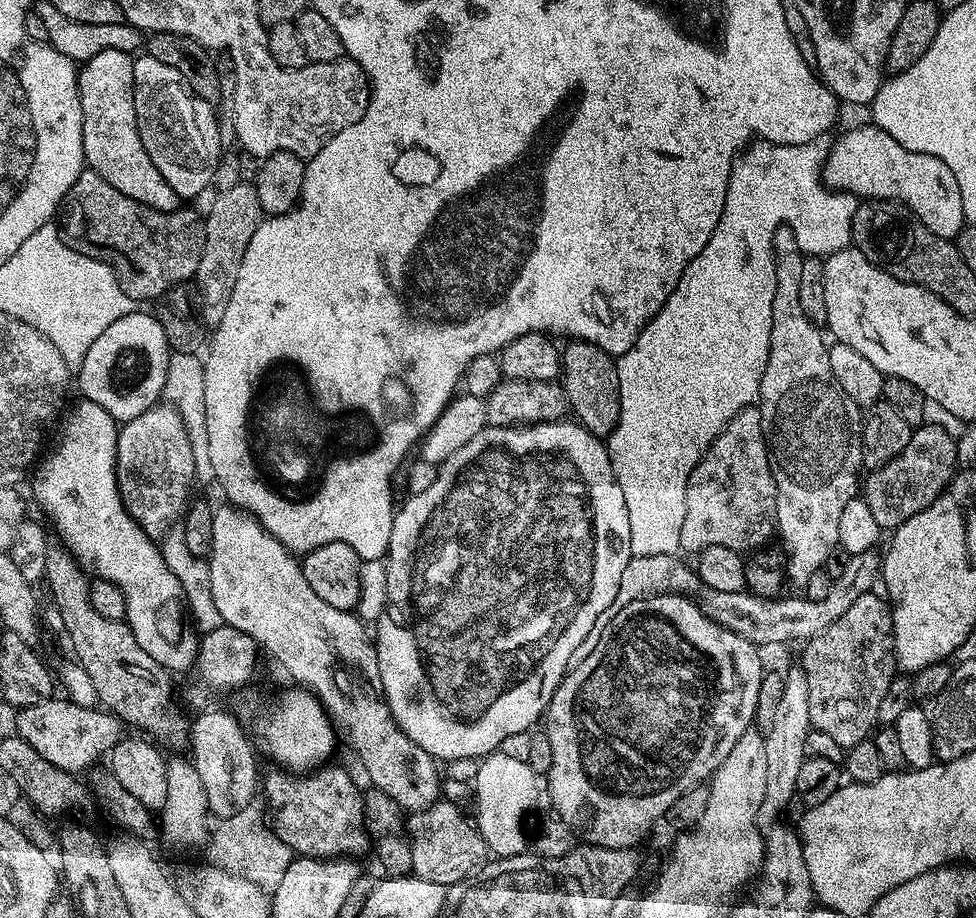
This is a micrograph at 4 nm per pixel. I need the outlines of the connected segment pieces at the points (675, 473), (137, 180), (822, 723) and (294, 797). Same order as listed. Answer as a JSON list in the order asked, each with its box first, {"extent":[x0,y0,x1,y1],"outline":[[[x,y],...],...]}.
[{"extent":[606,138,858,556],"outline":[[[824,138],[799,146],[773,144],[771,140],[756,140],[749,144],[746,150],[741,151],[732,164],[732,173],[728,179],[728,189],[722,206],[722,218],[718,218],[718,226],[714,226],[714,234],[710,234],[710,242],[706,242],[702,254],[698,254],[698,258],[694,258],[686,266],[686,270],[682,274],[682,278],[678,278],[670,298],[666,298],[662,310],[658,310],[658,314],[653,316],[646,327],[640,331],[634,346],[630,346],[630,350],[623,352],[616,360],[620,413],[616,428],[606,438],[606,447],[614,470],[614,478],[618,482],[618,486],[622,486],[622,498],[626,498],[626,510],[630,518],[630,546],[633,556],[676,554],[681,551],[682,522],[686,522],[686,490],[694,466],[698,466],[698,462],[704,457],[708,447],[715,442],[718,434],[722,434],[725,426],[741,410],[753,407],[760,399],[762,374],[766,374],[766,362],[770,358],[770,326],[772,325],[774,286],[776,285],[776,258],[772,254],[772,243],[776,229],[781,226],[789,228],[798,242],[801,253],[815,254],[821,258],[830,257],[838,250],[852,244],[852,223],[858,200],[850,192],[829,191],[824,187],[822,173],[829,147],[829,141]]]},{"extent":[76,50,182,212],"outline":[[[102,50],[102,54],[94,54],[94,58],[83,61],[79,65],[76,85],[82,106],[82,134],[80,141],[84,147],[83,163],[91,171],[99,174],[103,180],[110,182],[114,190],[126,194],[126,198],[134,198],[134,202],[142,202],[159,212],[175,212],[181,207],[182,197],[176,193],[158,174],[158,166],[150,162],[150,154],[146,154],[146,146],[142,146],[142,138],[136,129],[134,114],[134,66],[133,57],[122,50]]]},{"extent":[802,591,898,750],"outline":[[[875,591],[862,594],[862,598],[858,598],[858,602],[854,602],[854,606],[850,606],[850,610],[846,610],[846,614],[842,614],[842,618],[834,622],[834,626],[826,626],[822,634],[803,645],[802,671],[806,674],[812,728],[822,734],[830,734],[830,738],[834,738],[834,742],[838,742],[846,750],[873,735],[880,707],[892,688],[892,675],[898,672],[892,606],[883,595],[876,595]]]},{"extent":[262,766,370,858],"outline":[[[321,766],[307,774],[272,770],[262,780],[270,827],[297,857],[360,858],[370,841],[364,830],[364,792],[344,768]]]}]

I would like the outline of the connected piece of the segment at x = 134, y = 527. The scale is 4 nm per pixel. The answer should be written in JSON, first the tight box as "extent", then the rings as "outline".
{"extent":[31,399,198,674],"outline":[[[81,399],[79,403],[72,409],[67,409],[68,417],[66,412],[63,417],[64,429],[60,432],[56,449],[35,465],[34,475],[31,477],[32,492],[36,495],[37,502],[44,507],[45,514],[52,519],[57,534],[64,539],[61,540],[63,547],[71,552],[85,573],[106,582],[114,582],[114,586],[122,590],[126,598],[126,623],[134,638],[138,638],[138,646],[142,646],[142,650],[146,650],[146,654],[150,654],[154,662],[179,674],[183,668],[191,669],[195,665],[198,645],[197,633],[186,619],[186,605],[182,599],[184,591],[178,578],[174,578],[174,574],[166,566],[161,545],[145,534],[140,529],[140,523],[124,508],[116,481],[118,421],[106,414],[106,410],[98,406],[98,402]]]}

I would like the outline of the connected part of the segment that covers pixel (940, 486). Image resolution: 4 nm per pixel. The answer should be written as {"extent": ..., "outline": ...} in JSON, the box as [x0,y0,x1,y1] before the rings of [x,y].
{"extent":[862,423,957,530],"outline":[[[925,423],[913,431],[906,450],[897,458],[883,464],[863,481],[862,499],[869,508],[881,530],[895,530],[903,522],[909,521],[914,514],[933,504],[952,481],[957,467],[957,441],[949,429],[937,424]]]}

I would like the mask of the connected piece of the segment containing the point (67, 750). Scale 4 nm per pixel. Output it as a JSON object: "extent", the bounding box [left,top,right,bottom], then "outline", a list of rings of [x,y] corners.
{"extent":[15,698,122,774],"outline":[[[53,698],[38,706],[19,709],[16,714],[15,733],[38,754],[54,766],[73,774],[92,765],[98,758],[111,753],[114,745],[122,739],[120,717],[101,709],[86,709],[67,698]]]}

